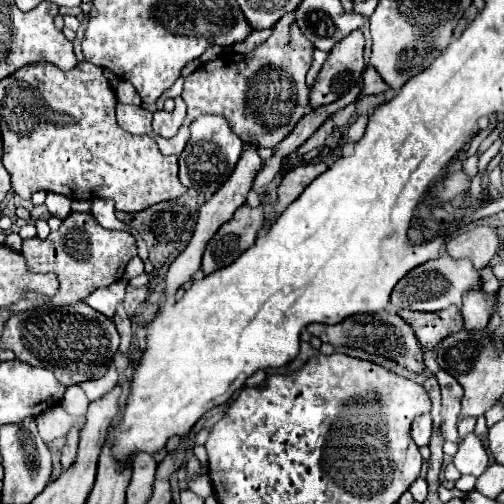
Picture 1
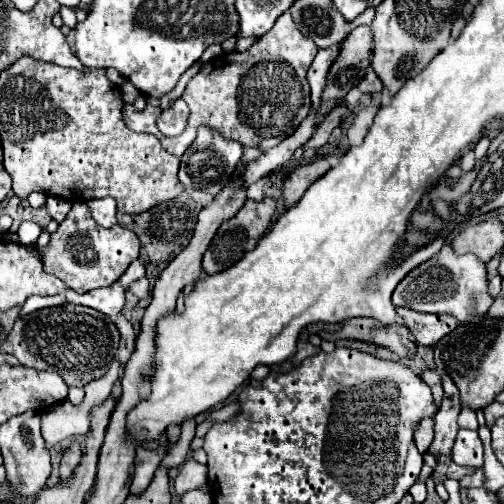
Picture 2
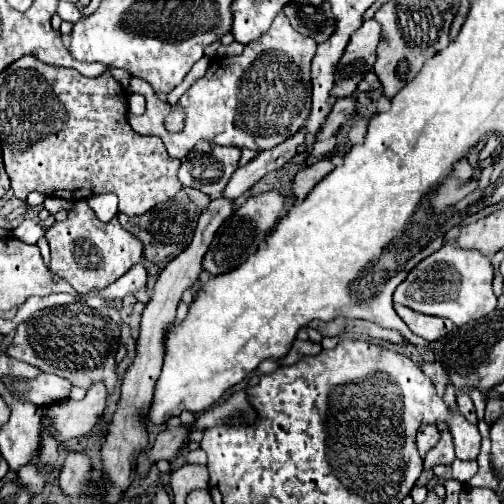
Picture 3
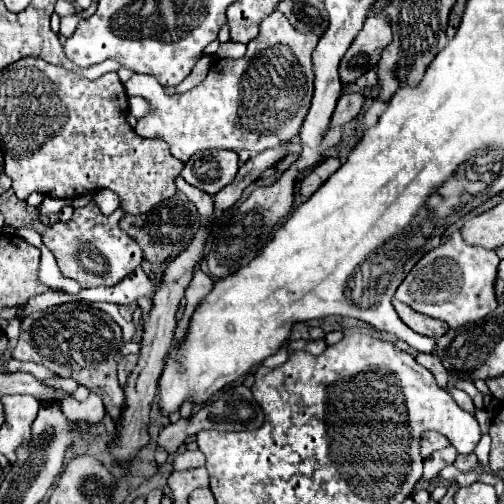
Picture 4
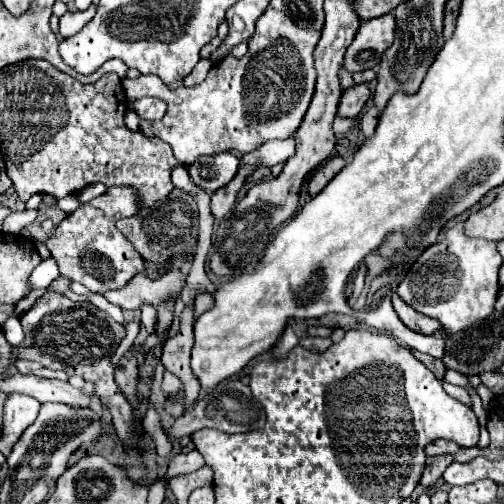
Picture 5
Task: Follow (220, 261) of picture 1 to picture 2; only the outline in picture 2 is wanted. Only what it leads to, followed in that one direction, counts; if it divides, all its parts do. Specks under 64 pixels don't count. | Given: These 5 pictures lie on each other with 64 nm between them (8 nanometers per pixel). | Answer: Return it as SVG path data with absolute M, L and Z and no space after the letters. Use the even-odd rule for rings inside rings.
M264 198L262 202L246 200L246 204L238 210L238 214L218 228L212 244L208 246L208 252L204 254L204 262L202 262L204 272L216 274L216 272L222 272L224 268L230 268L232 264L236 264L244 256L244 252L252 250L256 246L256 242L266 234L274 212L276 212L276 202L272 198Z

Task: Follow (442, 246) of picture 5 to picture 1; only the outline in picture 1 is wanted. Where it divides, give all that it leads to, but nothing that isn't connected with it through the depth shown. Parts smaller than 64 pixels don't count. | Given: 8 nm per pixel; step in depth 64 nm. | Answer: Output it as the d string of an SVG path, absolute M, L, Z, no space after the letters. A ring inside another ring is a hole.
M442 254L436 260L428 260L424 264L420 264L420 268L414 268L412 272L408 272L408 276L404 276L404 280L400 280L400 284L396 284L396 288L392 290L392 298L390 302L396 308L408 308L408 310L444 310L448 306L458 306L462 308L462 292L472 286L472 284L480 284L480 272L472 268L470 260L452 260L448 258L448 254Z

